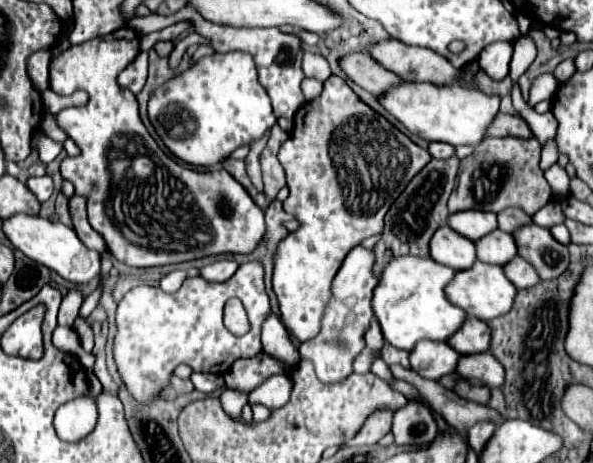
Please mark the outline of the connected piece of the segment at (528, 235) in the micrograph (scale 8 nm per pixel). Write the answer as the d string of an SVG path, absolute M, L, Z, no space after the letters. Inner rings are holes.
M529 224L519 228L513 236L519 248L519 256L533 264L543 280L555 280L567 270L571 262L569 248L559 244L547 228Z

